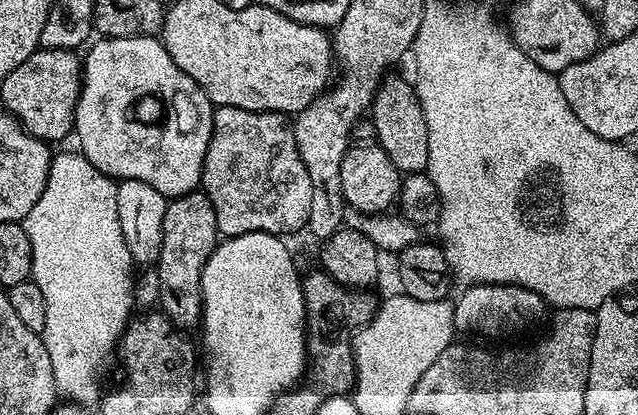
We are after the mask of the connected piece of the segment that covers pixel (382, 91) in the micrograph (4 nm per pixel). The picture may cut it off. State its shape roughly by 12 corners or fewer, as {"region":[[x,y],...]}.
{"region":[[415,86],[376,88],[375,142],[401,173],[420,173],[430,133]]}

